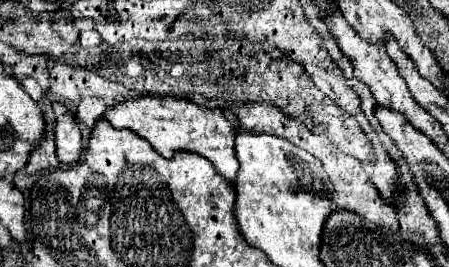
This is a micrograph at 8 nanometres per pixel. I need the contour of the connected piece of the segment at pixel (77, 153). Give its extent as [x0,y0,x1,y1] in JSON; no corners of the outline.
[52,103,82,165]

